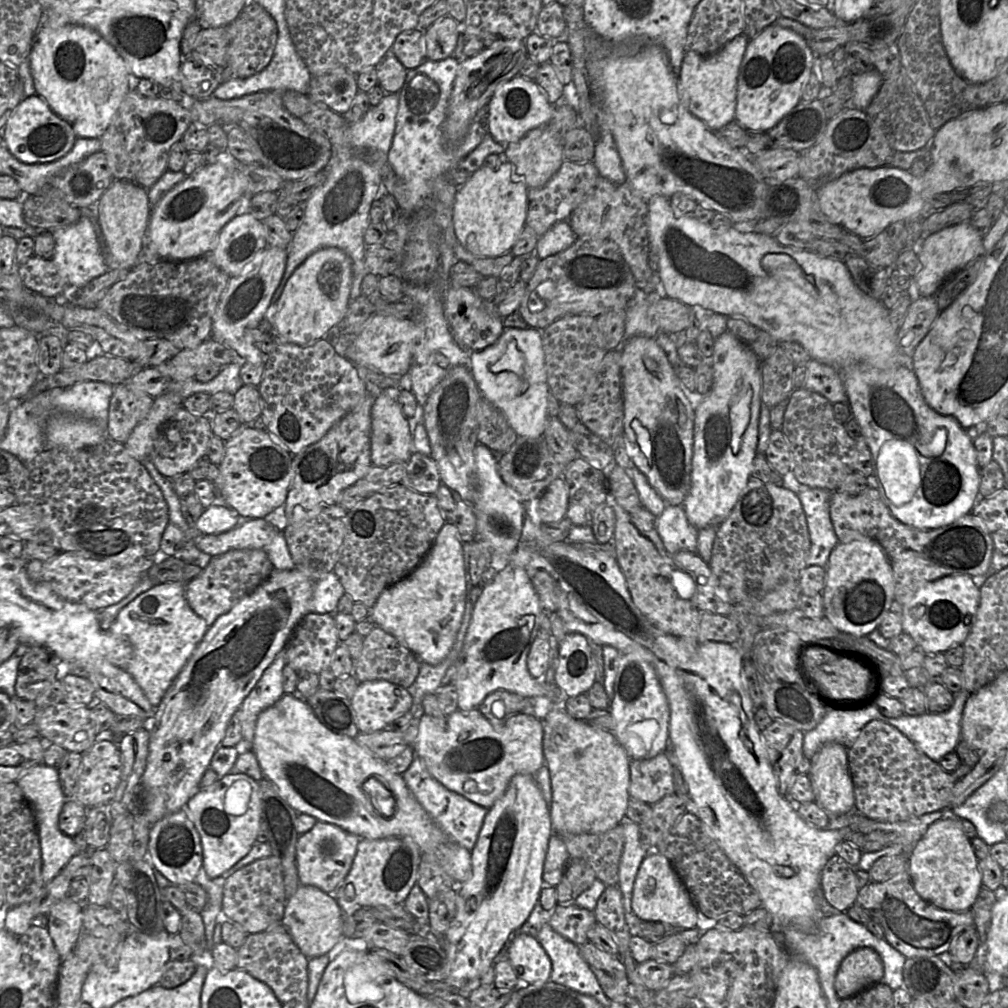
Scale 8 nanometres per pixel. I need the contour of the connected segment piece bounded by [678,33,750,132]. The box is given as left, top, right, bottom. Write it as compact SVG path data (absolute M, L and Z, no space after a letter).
M742 33L714 54L703 56L687 51L682 61L678 83L688 94L688 109L715 132L735 120L738 76L749 40Z

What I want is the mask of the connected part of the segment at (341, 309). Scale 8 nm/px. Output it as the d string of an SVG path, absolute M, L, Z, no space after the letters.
M326 247L312 253L295 269L277 301L273 328L280 343L307 346L327 338L346 314L351 287L352 261L346 252Z

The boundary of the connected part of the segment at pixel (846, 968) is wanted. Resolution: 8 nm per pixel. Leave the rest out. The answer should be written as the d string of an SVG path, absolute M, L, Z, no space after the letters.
M860 947L850 952L841 962L835 990L840 999L851 997L869 986L881 982L884 974L880 955L870 947Z

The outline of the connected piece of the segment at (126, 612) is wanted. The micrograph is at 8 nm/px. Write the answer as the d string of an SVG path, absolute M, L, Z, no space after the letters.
M182 582L155 585L123 607L112 624L112 629L118 629L132 647L126 671L154 708L161 703L209 627L189 606L185 597L185 585Z

